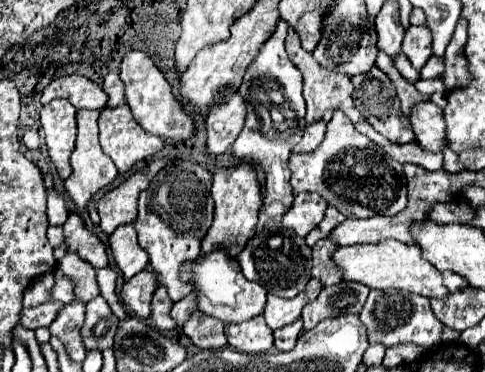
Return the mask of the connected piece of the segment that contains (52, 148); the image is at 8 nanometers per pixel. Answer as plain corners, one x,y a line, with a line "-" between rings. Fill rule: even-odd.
56,99
42,107
40,123
44,129
48,155
58,169
58,175
68,179
72,173
70,153
74,151
76,141
76,107
70,101

